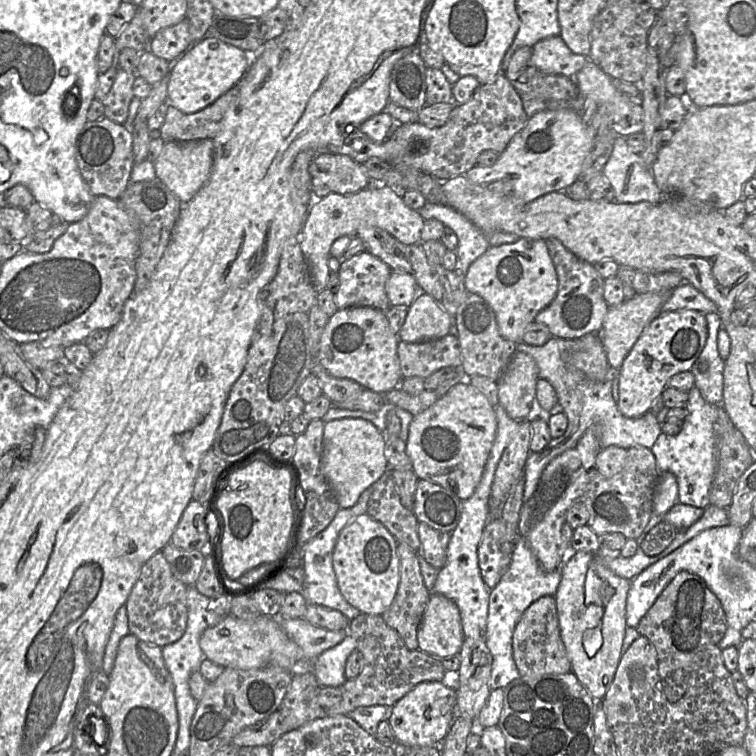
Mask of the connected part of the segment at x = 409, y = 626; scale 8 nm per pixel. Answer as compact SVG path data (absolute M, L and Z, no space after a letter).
M403 542L397 543L397 553L400 559L400 580L396 595L390 607L381 615L385 623L393 628L403 639L410 650L418 649L417 631L430 598L429 591L423 580L417 552Z

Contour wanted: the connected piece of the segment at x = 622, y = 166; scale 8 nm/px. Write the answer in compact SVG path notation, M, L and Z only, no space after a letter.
M623 136L615 138L612 154L602 174L613 187L615 202L658 204L663 201L651 170L644 165L640 155L629 149Z

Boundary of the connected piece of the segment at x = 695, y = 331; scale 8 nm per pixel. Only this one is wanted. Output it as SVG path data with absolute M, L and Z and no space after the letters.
M678 310L661 313L643 331L632 347L618 370L617 406L619 411L627 418L639 418L648 412L667 387L669 379L681 372L691 371L694 362L702 352L708 336L708 327L705 314L696 310Z

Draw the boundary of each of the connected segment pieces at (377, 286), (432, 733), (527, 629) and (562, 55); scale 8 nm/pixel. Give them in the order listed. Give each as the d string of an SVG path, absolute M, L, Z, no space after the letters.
M368 251L340 260L339 288L334 294L337 309L371 307L386 312L391 305L385 284L392 270Z
M451 677L450 681L424 681L417 684L404 697L398 700L387 714L387 720L392 729L396 742L409 748L439 746L446 737L454 720L456 689Z
M555 596L539 598L523 613L513 634L513 658L521 677L571 672L571 663L561 638Z
M560 36L543 39L532 47L532 63L547 74L575 78L587 61L587 56L573 53Z

